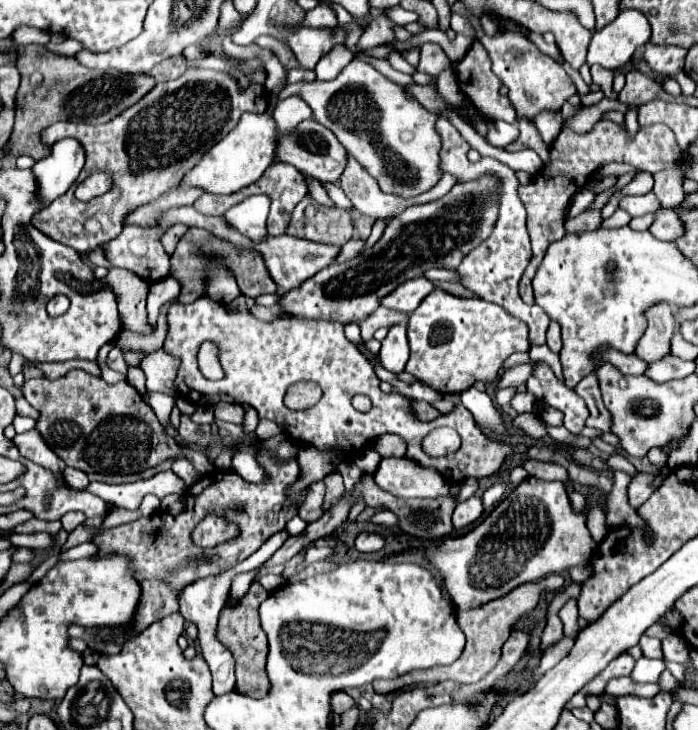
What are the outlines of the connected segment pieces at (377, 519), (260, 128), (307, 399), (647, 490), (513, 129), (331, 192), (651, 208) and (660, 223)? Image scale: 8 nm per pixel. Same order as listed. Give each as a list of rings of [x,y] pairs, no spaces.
[[[378,510],[370,520],[374,524],[380,524],[380,526],[396,526],[398,524],[398,518],[388,510]]]
[[[242,114],[238,126],[212,150],[204,154],[204,158],[180,180],[182,188],[202,188],[208,194],[234,194],[244,186],[250,186],[254,180],[262,176],[262,172],[274,162],[274,146],[276,146],[278,130],[274,118],[268,114]]]
[[[300,382],[290,386],[285,398],[285,405],[293,410],[314,406],[322,397],[322,390],[314,382]]]
[[[668,466],[660,468],[658,474],[638,474],[636,478],[632,478],[632,482],[630,482],[630,486],[628,486],[630,506],[632,506],[634,510],[638,510],[638,506],[642,506],[642,504],[650,498],[650,494],[652,494],[652,480],[654,480],[656,476],[666,476],[666,474],[670,474],[670,468],[668,468]]]
[[[487,121],[488,136],[487,142],[493,144],[494,147],[506,147],[514,142],[519,136],[518,121],[509,124],[507,122]]]
[[[322,182],[322,185],[326,188],[328,195],[332,198],[336,206],[343,208],[344,210],[353,208],[351,201],[347,198],[340,186],[329,182]]]
[[[648,192],[644,196],[622,196],[620,208],[626,210],[634,218],[634,216],[644,216],[644,214],[656,212],[660,208],[660,202],[654,192]]]
[[[660,208],[648,230],[658,240],[668,240],[670,242],[672,238],[678,238],[678,234],[682,234],[682,222],[678,222],[678,218],[676,218],[676,214],[672,210]]]

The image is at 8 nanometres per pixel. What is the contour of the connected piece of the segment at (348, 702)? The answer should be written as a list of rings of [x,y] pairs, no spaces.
[[[338,692],[338,694],[334,694],[334,698],[332,698],[332,712],[340,714],[342,710],[350,710],[352,704],[354,704],[354,700],[352,700],[346,692]]]

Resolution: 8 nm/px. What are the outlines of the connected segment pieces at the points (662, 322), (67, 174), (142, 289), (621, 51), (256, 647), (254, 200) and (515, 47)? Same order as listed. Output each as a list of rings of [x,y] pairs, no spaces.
[[[666,302],[654,304],[644,312],[648,328],[636,346],[636,356],[644,362],[656,362],[670,352],[670,338],[676,328],[672,308]]]
[[[64,138],[52,146],[52,154],[34,164],[38,196],[44,204],[62,196],[78,178],[84,166],[84,148],[76,138]]]
[[[110,268],[102,280],[92,280],[92,282],[82,282],[66,272],[56,272],[56,278],[66,286],[70,286],[72,290],[78,290],[80,294],[94,294],[102,288],[110,288],[118,302],[122,328],[144,336],[152,334],[152,326],[148,324],[148,312],[146,312],[148,282],[142,282],[142,278],[138,278],[136,274],[130,274],[128,270]]]
[[[622,10],[612,24],[594,32],[586,62],[616,70],[630,62],[632,54],[648,40],[650,24],[646,16],[638,10]]]
[[[238,604],[234,608],[226,606],[218,622],[218,640],[224,646],[228,646],[228,650],[236,658],[236,678],[238,678],[236,692],[250,696],[250,698],[264,698],[270,688],[270,682],[264,670],[266,654],[268,654],[268,640],[266,640],[266,632],[260,626],[258,606],[260,604]]]
[[[256,194],[240,204],[226,210],[224,220],[230,228],[238,230],[240,234],[254,238],[254,242],[262,240],[266,236],[266,218],[270,212],[270,196]]]
[[[498,32],[496,36],[484,36],[480,42],[492,58],[494,74],[504,86],[508,86],[508,98],[518,114],[534,120],[534,116],[542,110],[560,110],[566,98],[576,94],[576,86],[564,72],[562,64],[542,54],[526,36],[516,32]]]

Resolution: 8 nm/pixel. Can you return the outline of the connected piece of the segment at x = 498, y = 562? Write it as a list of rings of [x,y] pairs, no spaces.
[[[530,476],[516,490],[512,490],[510,496],[502,500],[502,504],[496,506],[496,510],[490,512],[484,522],[478,524],[474,530],[460,538],[448,538],[438,546],[430,544],[426,554],[434,568],[442,574],[444,588],[458,610],[470,610],[500,596],[506,596],[520,584],[538,582],[548,574],[562,574],[570,566],[584,566],[594,556],[596,548],[598,546],[586,526],[586,514],[574,512],[562,482],[544,482]]]

